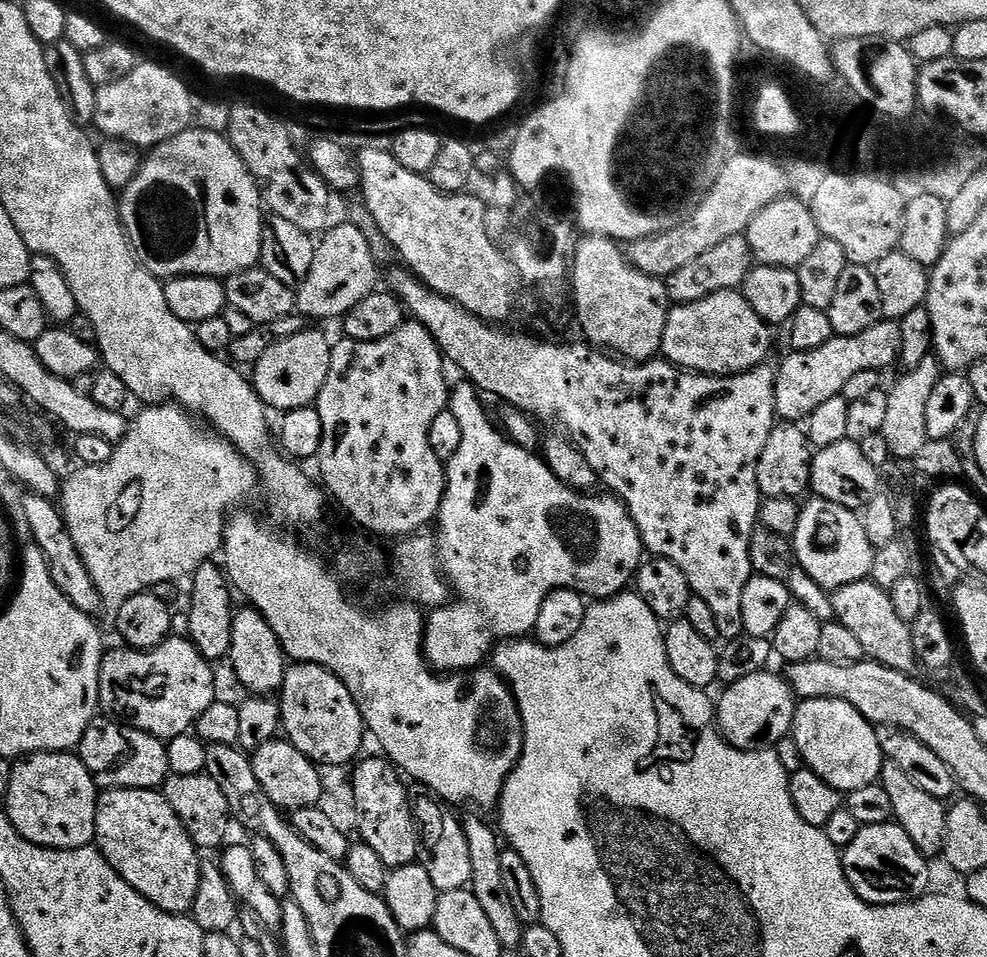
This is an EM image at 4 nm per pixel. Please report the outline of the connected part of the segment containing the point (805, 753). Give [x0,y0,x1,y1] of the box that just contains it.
[791,700,886,794]

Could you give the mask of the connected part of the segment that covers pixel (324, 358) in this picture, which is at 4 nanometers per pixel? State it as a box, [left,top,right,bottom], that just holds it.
[254,330,331,413]

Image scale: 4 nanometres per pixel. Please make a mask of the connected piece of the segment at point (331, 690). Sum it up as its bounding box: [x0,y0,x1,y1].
[278,663,366,769]

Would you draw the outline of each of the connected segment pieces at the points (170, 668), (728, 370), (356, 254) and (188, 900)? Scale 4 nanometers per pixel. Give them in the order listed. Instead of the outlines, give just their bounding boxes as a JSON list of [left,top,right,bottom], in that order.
[[100,638,218,742],[662,291,773,376],[296,222,378,320],[95,788,200,914]]

